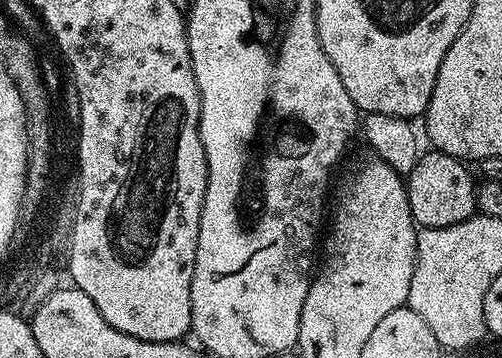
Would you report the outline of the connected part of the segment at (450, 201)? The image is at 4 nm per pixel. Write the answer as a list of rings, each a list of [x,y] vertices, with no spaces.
[[[429,152],[419,156],[416,167],[405,178],[406,194],[415,226],[430,229],[463,223],[475,215],[478,208],[476,180],[459,158],[450,157],[447,153]]]

